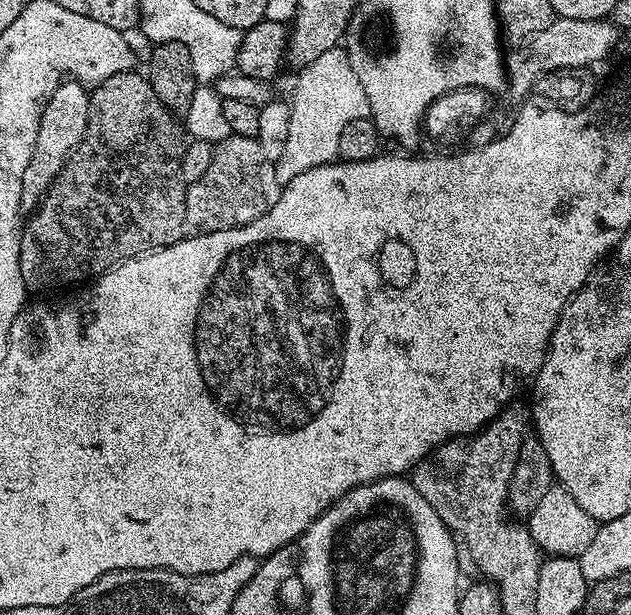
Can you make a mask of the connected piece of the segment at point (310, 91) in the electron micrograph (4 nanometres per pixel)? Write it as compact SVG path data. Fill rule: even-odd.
M338 46L328 49L310 66L298 74L295 98L291 100L290 131L279 160L274 163L276 180L281 185L289 183L302 172L338 159L340 133L351 120L370 117L369 101L359 78L350 64L348 51Z

